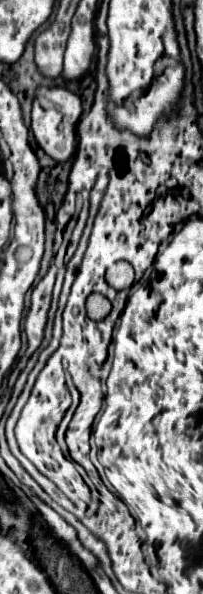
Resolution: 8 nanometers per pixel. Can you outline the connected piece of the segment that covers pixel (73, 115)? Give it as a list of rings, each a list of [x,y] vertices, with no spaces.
[[[38,86],[32,102],[32,132],[38,146],[58,162],[68,160],[76,146],[76,124],[82,114],[82,100],[64,86]]]

